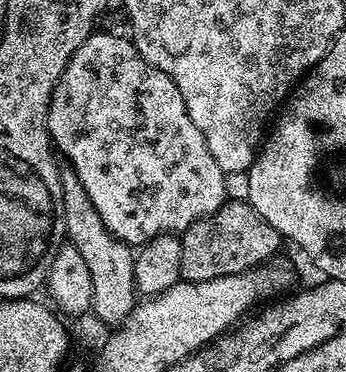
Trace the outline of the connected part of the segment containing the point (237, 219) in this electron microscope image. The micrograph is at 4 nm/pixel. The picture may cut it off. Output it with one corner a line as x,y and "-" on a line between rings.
226,200
214,212
205,218
199,218
190,224
179,235
182,244
182,268
180,277
185,282
201,282
214,280
218,276
234,276
255,266
265,265
277,257
276,249
282,245
280,233
258,212
249,202
234,202

